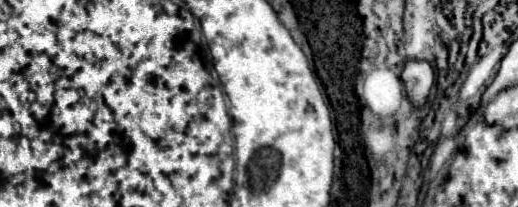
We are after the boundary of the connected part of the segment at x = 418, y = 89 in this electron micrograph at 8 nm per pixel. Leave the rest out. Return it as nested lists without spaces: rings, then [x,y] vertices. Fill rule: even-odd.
[[[425,59],[407,61],[403,65],[403,71],[401,71],[401,81],[405,83],[411,105],[415,109],[425,107],[429,93],[431,93],[431,87],[435,83],[435,73],[433,73],[431,63]]]

